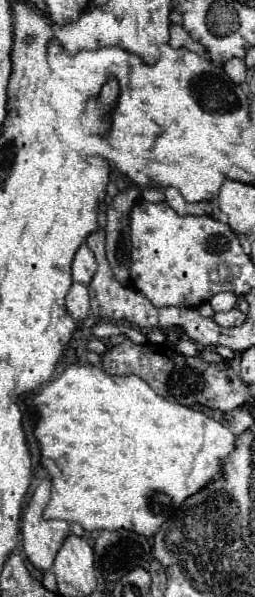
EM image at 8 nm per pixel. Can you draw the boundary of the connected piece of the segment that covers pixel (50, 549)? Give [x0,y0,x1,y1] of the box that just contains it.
[21,499,69,571]

